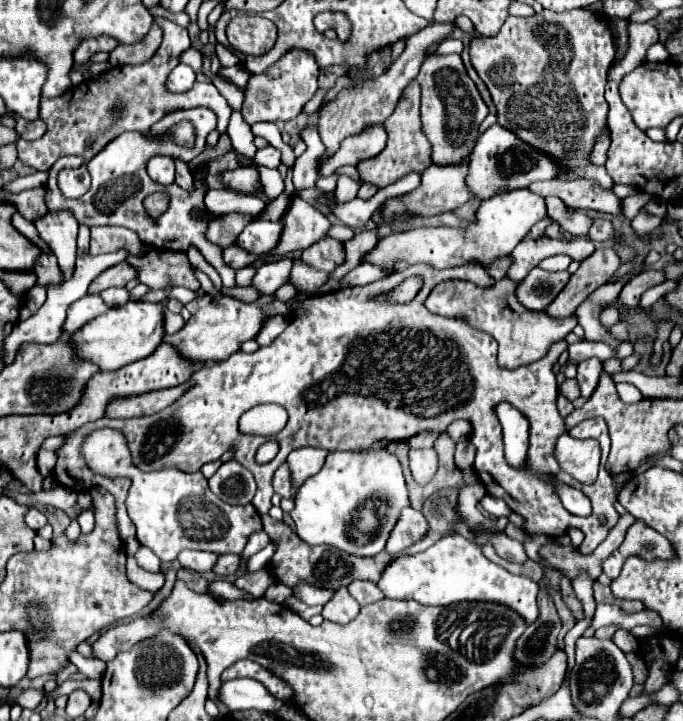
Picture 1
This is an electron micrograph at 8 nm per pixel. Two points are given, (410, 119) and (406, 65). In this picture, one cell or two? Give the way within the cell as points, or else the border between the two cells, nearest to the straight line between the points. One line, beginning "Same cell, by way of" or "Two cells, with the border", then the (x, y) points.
Two cells, with the border (383, 124), (396, 110), (404, 89), (415, 80)

